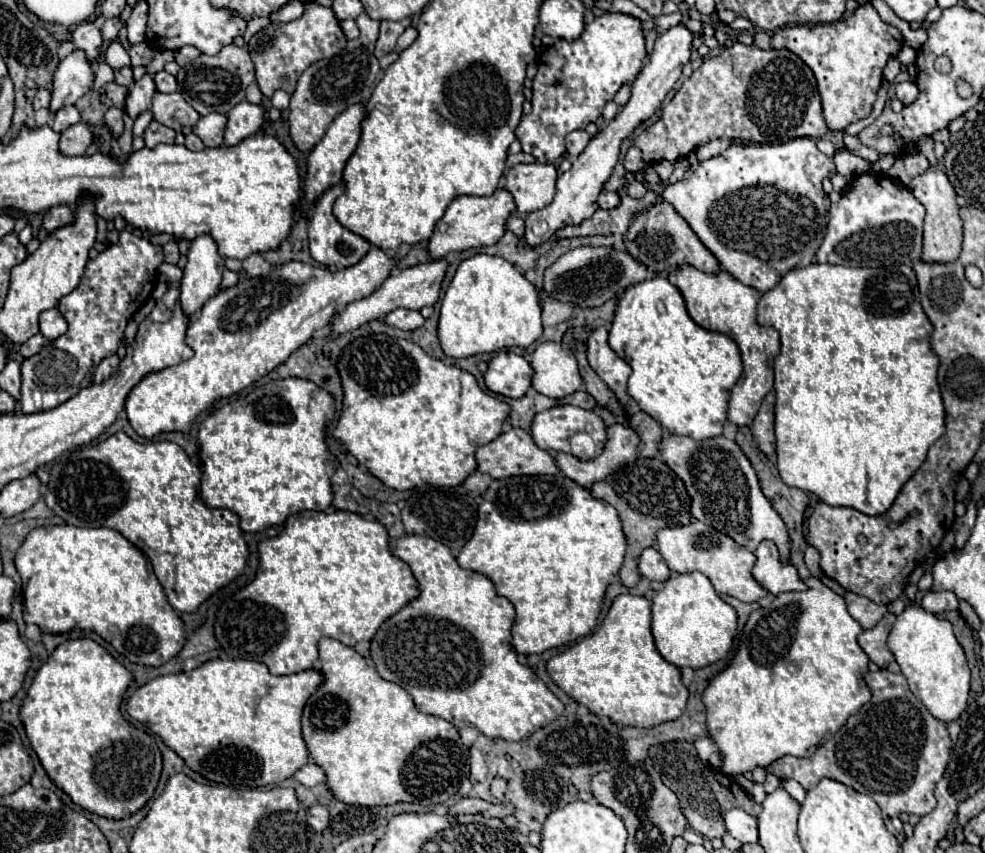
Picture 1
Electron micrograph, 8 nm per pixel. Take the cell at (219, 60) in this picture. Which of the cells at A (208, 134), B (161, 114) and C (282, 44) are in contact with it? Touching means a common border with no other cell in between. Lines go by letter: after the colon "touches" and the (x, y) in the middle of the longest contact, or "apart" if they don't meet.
A: touches (213, 112)
B: touches (188, 103)
C: touches (252, 62)

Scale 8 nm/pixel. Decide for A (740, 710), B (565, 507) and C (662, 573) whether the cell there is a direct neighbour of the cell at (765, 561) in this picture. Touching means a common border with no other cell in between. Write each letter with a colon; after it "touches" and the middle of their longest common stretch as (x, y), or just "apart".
A: touches (793, 591)
B: apart
C: apart

